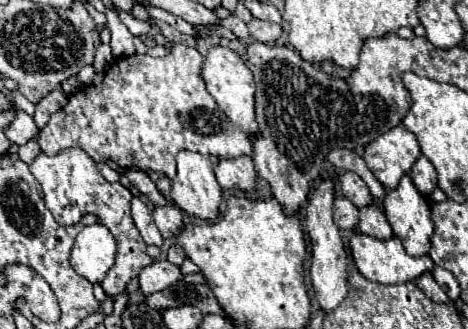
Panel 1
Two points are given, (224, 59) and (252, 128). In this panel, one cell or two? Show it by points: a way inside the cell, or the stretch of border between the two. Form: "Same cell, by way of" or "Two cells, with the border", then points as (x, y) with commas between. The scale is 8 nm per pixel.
Same cell, by way of (238, 94)

